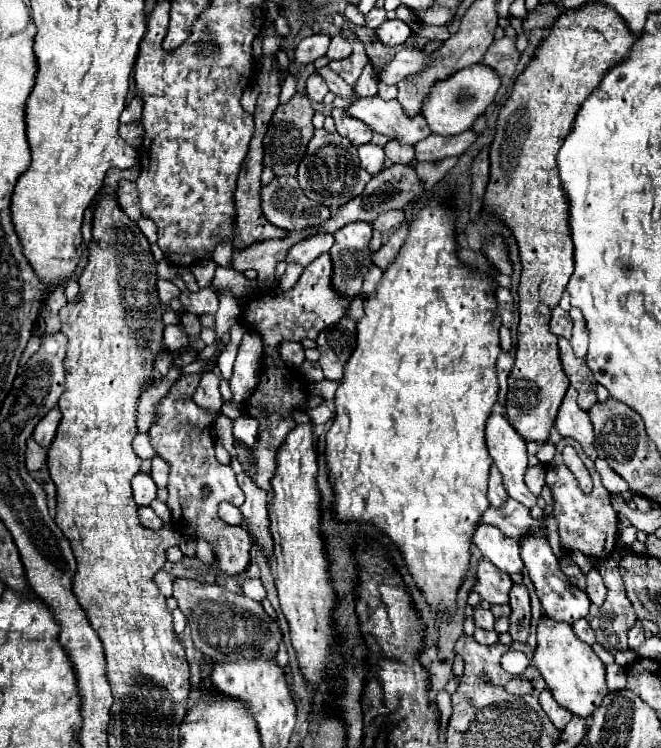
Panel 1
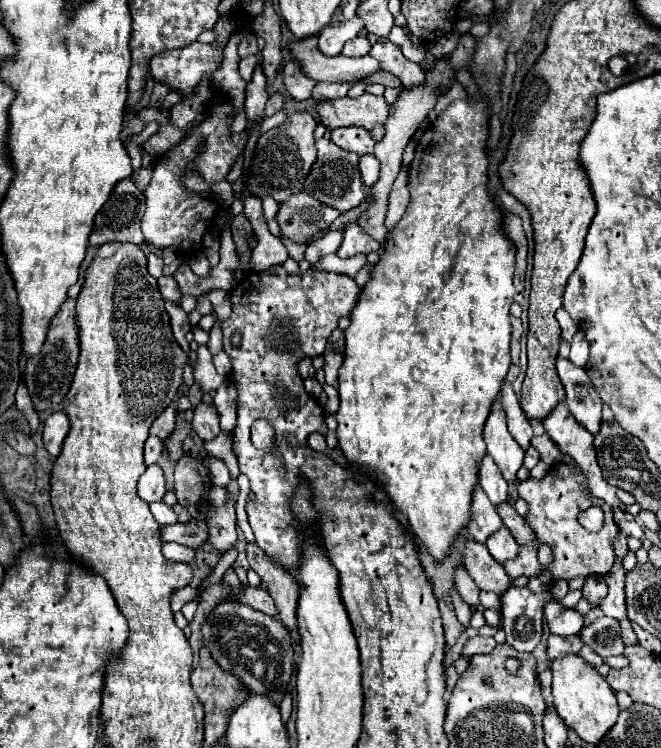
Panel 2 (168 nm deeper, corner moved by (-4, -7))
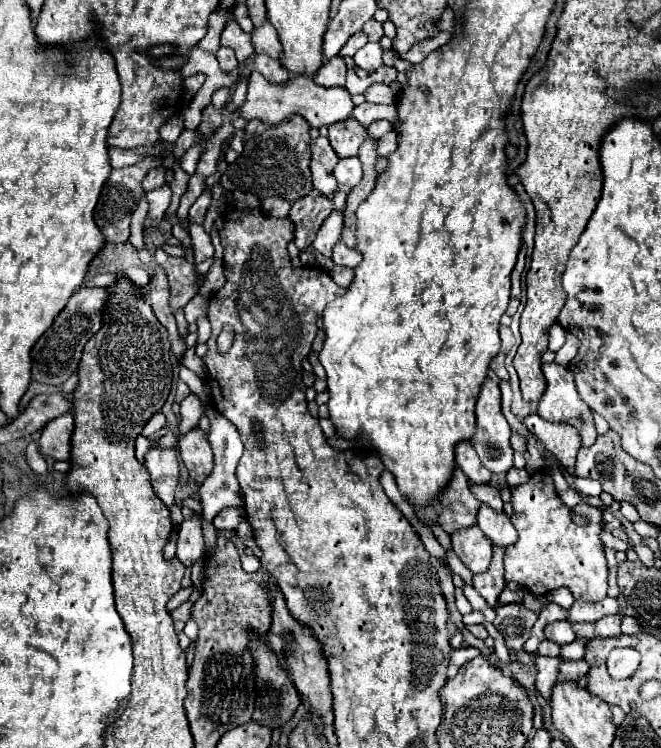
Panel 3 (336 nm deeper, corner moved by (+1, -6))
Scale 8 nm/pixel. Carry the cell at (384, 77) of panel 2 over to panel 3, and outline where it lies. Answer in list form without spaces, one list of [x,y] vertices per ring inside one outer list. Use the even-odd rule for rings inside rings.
[[[334,57],[330,61],[326,61],[320,71],[316,73],[314,81],[322,87],[344,87],[346,83],[346,63],[342,57]]]

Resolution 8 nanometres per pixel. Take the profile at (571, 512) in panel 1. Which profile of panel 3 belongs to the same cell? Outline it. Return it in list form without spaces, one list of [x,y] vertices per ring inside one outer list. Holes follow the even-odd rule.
[[[544,469],[532,473],[524,485],[512,489],[512,507],[512,523],[518,531],[518,541],[506,549],[504,581],[516,581],[534,595],[546,595],[554,589],[566,587],[576,601],[602,601],[606,597],[608,577],[600,541],[602,511],[586,503],[580,503],[574,509],[566,507],[554,489],[550,473]],[[572,515],[584,517],[588,525],[576,525]]]

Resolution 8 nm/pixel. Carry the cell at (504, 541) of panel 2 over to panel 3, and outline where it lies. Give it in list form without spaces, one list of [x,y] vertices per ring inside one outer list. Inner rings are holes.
[[[480,505],[478,509],[478,527],[492,539],[498,547],[508,547],[516,543],[518,535],[514,525],[510,523],[510,517],[504,511],[494,511],[488,505]]]

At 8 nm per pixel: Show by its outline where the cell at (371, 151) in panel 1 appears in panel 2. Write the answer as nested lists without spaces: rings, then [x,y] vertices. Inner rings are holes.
[[[365,154],[365,156],[361,156],[359,168],[361,168],[361,178],[365,180],[367,188],[371,188],[371,186],[377,182],[377,178],[379,178],[381,162],[379,162],[373,154]]]

